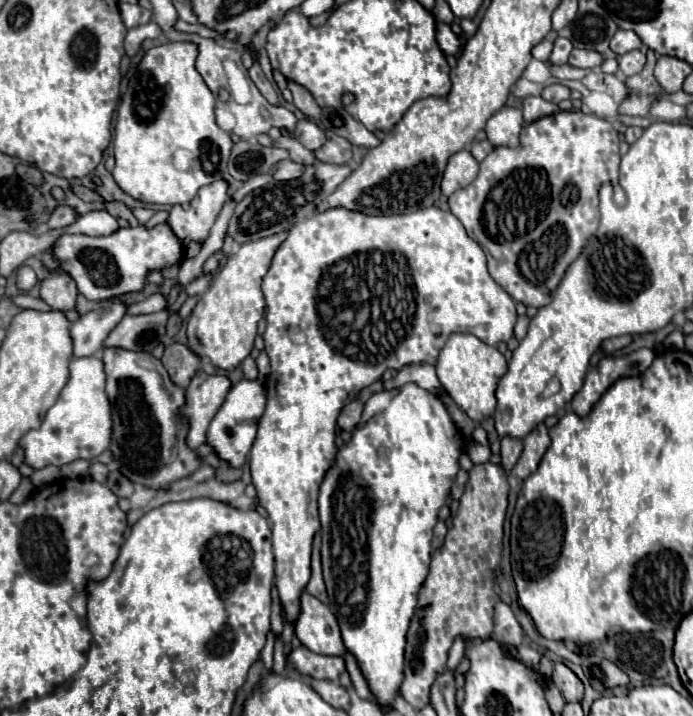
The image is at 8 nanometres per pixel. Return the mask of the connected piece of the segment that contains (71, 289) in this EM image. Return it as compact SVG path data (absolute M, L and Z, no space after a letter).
M64 272L52 274L46 280L42 280L40 296L52 310L62 310L62 312L72 310L78 296L76 282Z

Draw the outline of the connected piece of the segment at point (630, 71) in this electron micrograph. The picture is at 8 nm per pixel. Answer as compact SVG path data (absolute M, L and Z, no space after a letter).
M632 50L632 52L626 52L626 54L618 56L616 60L618 60L620 70L624 72L624 76L634 76L634 74L638 74L644 68L646 54L640 52L640 50Z

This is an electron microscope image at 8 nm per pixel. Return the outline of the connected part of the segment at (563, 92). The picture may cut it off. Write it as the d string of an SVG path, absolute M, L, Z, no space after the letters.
M550 84L550 86L546 86L544 90L542 90L542 94L540 94L544 100L550 100L550 102L562 102L562 100L566 100L566 98L570 98L570 90L566 88L566 86L562 86L562 84Z

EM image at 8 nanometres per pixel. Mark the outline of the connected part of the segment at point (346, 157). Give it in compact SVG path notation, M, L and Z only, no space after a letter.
M332 134L332 140L328 140L320 150L316 150L316 158L322 162L346 164L352 160L352 144L346 138Z

